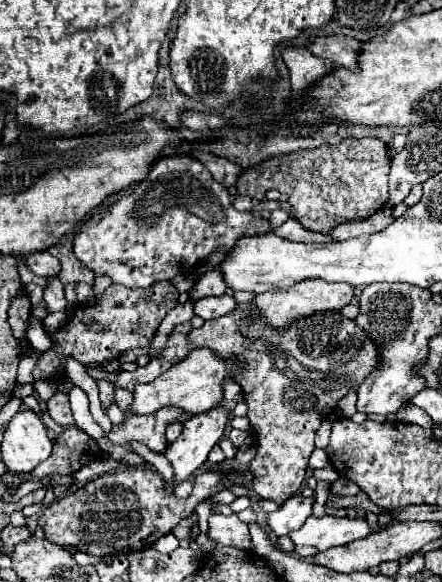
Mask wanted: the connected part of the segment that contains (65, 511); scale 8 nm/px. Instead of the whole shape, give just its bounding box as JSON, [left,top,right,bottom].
[39,468,243,556]

